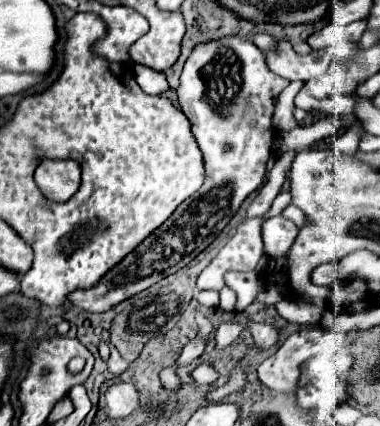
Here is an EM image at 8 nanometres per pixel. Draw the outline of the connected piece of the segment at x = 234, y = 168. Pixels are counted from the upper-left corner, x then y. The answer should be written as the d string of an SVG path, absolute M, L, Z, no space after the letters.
M230 36L194 48L184 64L176 96L204 154L206 180L192 198L184 200L160 228L122 258L118 266L110 268L96 286L74 290L70 294L74 306L86 312L106 312L164 276L178 272L214 242L242 202L264 184L266 162L276 140L272 116L280 92L288 84L290 80L274 74L266 66L266 54L246 38Z

